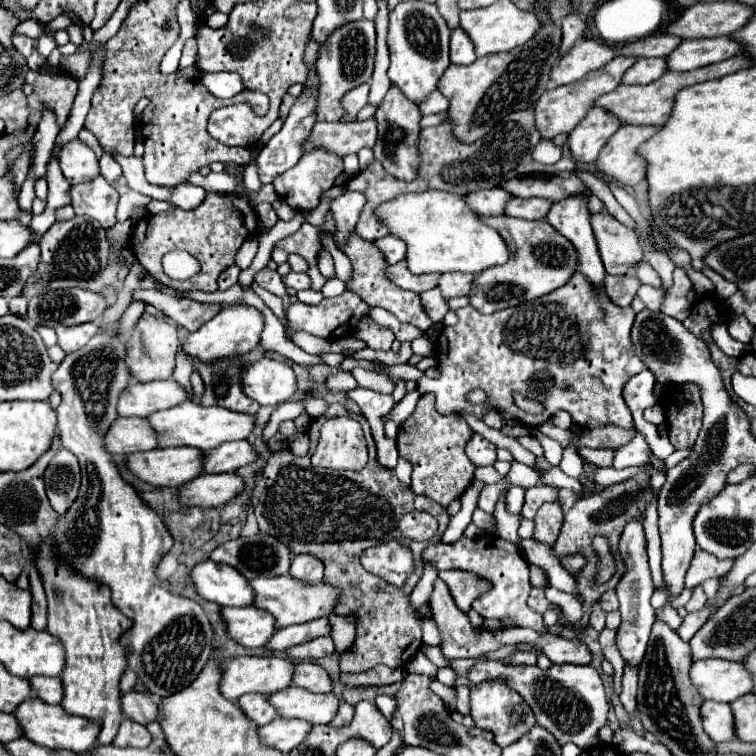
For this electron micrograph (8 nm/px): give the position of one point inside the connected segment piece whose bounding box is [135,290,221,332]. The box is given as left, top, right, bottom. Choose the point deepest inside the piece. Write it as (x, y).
(190, 314)

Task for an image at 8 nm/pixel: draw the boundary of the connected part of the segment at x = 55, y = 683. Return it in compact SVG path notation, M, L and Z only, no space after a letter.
M33 676L31 680L33 694L41 698L47 704L61 704L63 700L63 682L61 678L51 678L51 676Z

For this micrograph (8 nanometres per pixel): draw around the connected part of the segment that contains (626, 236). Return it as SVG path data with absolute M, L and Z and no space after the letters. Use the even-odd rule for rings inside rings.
M607 212L593 214L591 226L607 274L627 274L629 268L643 258L637 232L621 224L611 214Z

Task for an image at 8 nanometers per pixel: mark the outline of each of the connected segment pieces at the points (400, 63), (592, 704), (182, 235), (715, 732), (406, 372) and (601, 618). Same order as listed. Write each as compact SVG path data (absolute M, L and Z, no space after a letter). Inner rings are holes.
M399 4L399 8L389 14L389 80L405 94L407 100L417 106L423 104L429 94L437 90L439 78L451 66L449 36L451 30L447 28L443 16L439 16L435 4Z
M479 658L471 670L469 670L471 684L479 684L483 680L493 680L493 678L505 678L531 706L537 724L553 732L553 736L559 740L559 744L573 742L581 750L593 748L599 744L599 730L607 726L607 712L609 712L609 702L605 696L605 686L599 676L599 672L593 666L573 666L573 664L553 664L549 670L541 670L539 666L503 666L499 660L483 660Z
M209 192L201 206L195 210L167 210L159 214L149 214L147 218L139 220L131 234L131 250L137 256L139 264L159 282L177 288L177 290L203 290L203 292L215 292L217 290L217 278L219 274L233 264L235 252L241 248L241 244L257 232L257 216L253 210L253 204L249 202L247 194L239 192L225 192L225 194L213 194ZM171 250L185 250L191 256L195 256L201 264L201 272L185 282L171 280L163 268L161 258Z
M705 700L701 706L703 728L715 742L733 742L735 736L735 718L729 704L719 704Z
M376 360L373 363L386 369L386 374L391 377L401 378L404 380L415 380L416 382L420 377L423 376L423 372L418 370L416 367L409 366L408 364L398 364L395 366L387 366L386 364L381 364Z
M595 602L595 604L593 604L593 612L591 612L591 618L589 618L589 620L591 620L593 628L597 628L599 632L605 628L605 616L607 616L607 614L605 614L605 612L601 610L601 606Z

